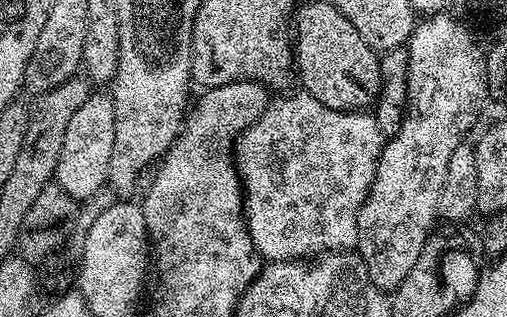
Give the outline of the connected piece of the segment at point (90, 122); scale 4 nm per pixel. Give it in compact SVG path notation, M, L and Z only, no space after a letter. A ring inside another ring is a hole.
M93 92L70 116L70 125L66 127L66 136L62 140L62 152L58 156L55 185L61 186L77 200L89 200L97 197L100 189L105 189L110 168L110 156L114 152L114 104L107 93Z

